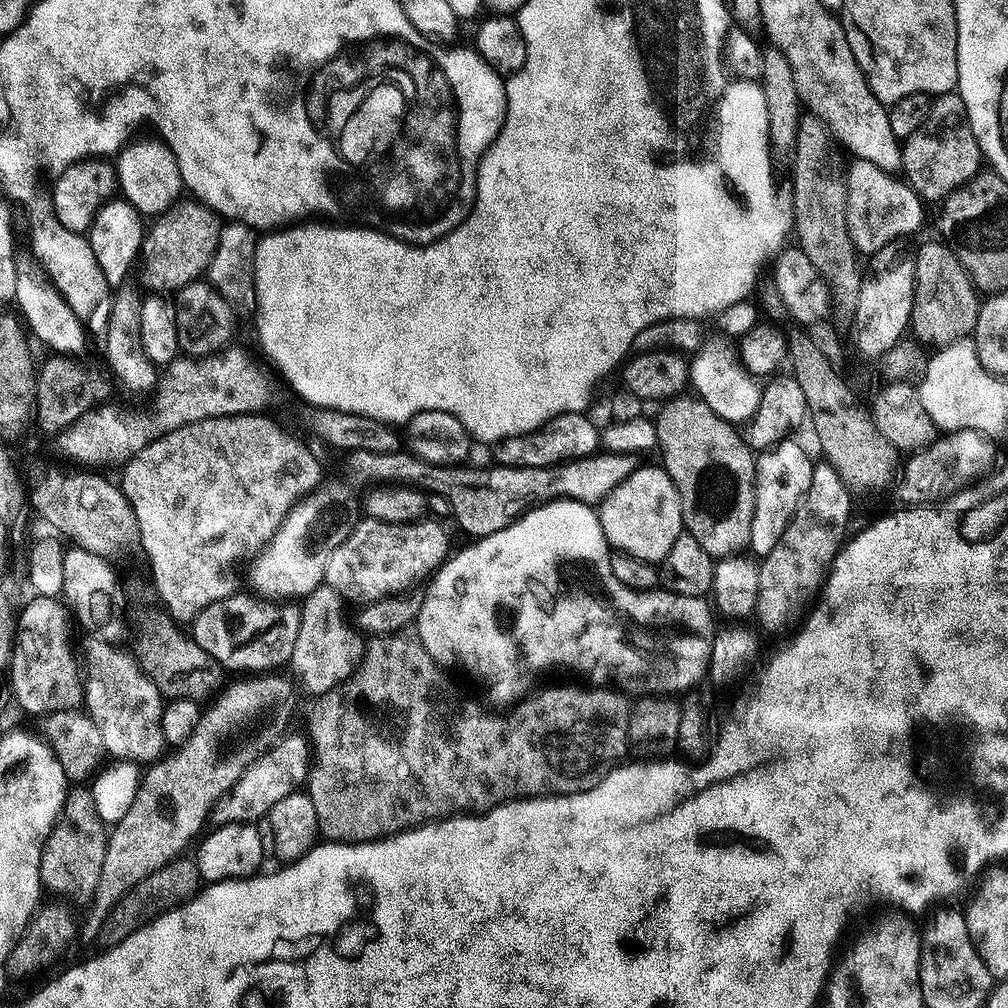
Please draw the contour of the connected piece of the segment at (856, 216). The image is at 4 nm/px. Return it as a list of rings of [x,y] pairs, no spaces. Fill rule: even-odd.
[[[853,159],[843,177],[845,220],[849,237],[857,253],[871,254],[882,250],[897,238],[908,238],[924,220],[925,203],[899,175],[874,166],[869,160]]]

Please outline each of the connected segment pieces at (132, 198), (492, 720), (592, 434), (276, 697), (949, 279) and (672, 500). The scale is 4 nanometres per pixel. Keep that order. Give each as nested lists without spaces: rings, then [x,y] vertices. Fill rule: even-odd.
[[[159,138],[134,140],[125,143],[115,157],[114,167],[118,188],[123,199],[135,206],[141,217],[155,218],[168,211],[173,204],[181,199],[184,183],[180,177],[178,162],[163,140]]]
[[[397,634],[369,639],[364,656],[356,665],[356,671],[339,687],[327,693],[328,712],[309,718],[307,739],[310,741],[310,767],[306,791],[314,802],[314,814],[318,814],[320,836],[325,841],[338,844],[371,844],[374,840],[384,840],[387,836],[396,836],[400,832],[407,832],[410,828],[420,828],[423,824],[432,823],[433,820],[447,820],[449,816],[489,812],[491,808],[496,808],[499,804],[509,804],[511,800],[538,800],[542,796],[573,796],[598,786],[598,782],[602,782],[602,778],[606,778],[606,774],[610,774],[613,768],[627,757],[624,755],[629,755],[630,700],[619,690],[613,690],[608,686],[544,688],[541,692],[536,692],[533,696],[531,693],[527,698],[511,705],[503,714],[486,716],[474,701],[463,700],[460,697],[459,690],[452,685],[451,678],[444,672],[447,671],[433,660],[415,635]]]
[[[563,412],[545,421],[532,432],[517,436],[505,436],[491,445],[490,451],[497,465],[509,468],[545,468],[550,464],[563,464],[566,460],[577,460],[579,456],[593,455],[601,447],[598,428],[584,412]]]
[[[252,674],[237,680],[240,681],[232,685],[229,683],[207,705],[209,708],[205,707],[201,711],[194,734],[173,751],[176,752],[173,756],[165,755],[141,775],[130,808],[120,821],[111,825],[108,833],[106,862],[102,864],[102,878],[98,878],[98,890],[92,895],[90,905],[92,913],[84,924],[86,931],[92,934],[99,933],[104,926],[104,919],[112,913],[112,907],[119,902],[121,896],[138,887],[159,868],[164,868],[172,860],[177,859],[183,853],[180,851],[192,839],[195,841],[201,835],[200,827],[204,823],[206,825],[209,823],[212,807],[223,796],[227,796],[229,790],[236,785],[236,779],[256,761],[257,756],[269,747],[270,741],[277,735],[275,732],[279,730],[280,723],[287,718],[288,707],[292,704],[289,696],[292,688],[294,689],[293,681],[283,680],[280,674]]]
[[[928,240],[920,249],[916,248],[914,257],[916,284],[913,287],[911,335],[925,345],[936,344],[932,346],[943,346],[953,340],[971,337],[976,330],[982,300],[966,264],[936,240]]]
[[[663,467],[635,468],[605,500],[598,505],[600,525],[604,537],[615,551],[625,552],[634,558],[642,558],[646,562],[659,565],[670,554],[670,546],[674,546],[674,538],[684,531],[686,509],[680,505],[678,490]]]

